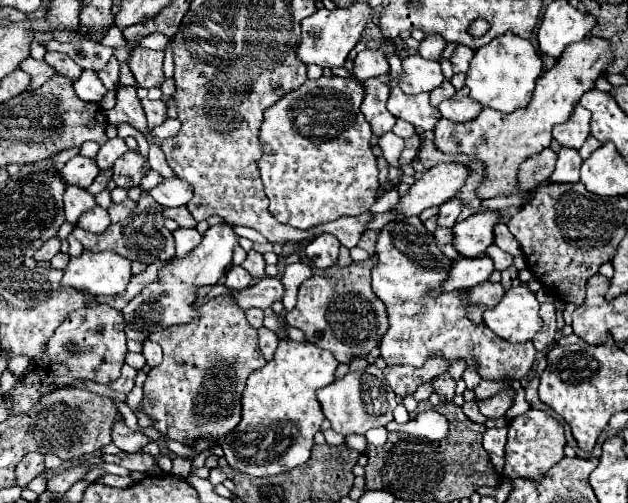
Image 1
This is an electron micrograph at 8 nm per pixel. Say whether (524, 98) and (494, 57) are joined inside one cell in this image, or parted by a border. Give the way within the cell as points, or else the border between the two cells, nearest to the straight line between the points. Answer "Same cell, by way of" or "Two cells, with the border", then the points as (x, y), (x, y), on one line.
Same cell, by way of (523, 98)

